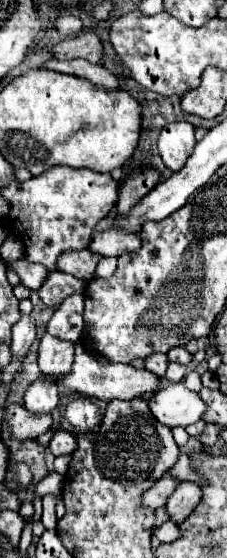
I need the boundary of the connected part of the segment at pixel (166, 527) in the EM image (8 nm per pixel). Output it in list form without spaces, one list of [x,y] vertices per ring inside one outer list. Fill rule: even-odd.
[[[168,520],[166,524],[154,528],[154,536],[160,540],[160,542],[174,542],[182,532],[178,530],[178,524],[174,524],[172,520]]]

